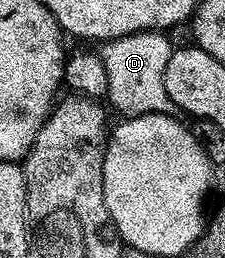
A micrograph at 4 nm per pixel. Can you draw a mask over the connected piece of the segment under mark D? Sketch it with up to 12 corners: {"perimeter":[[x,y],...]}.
{"perimeter":[[164,32],[106,40],[106,98],[130,118],[174,116]]}

